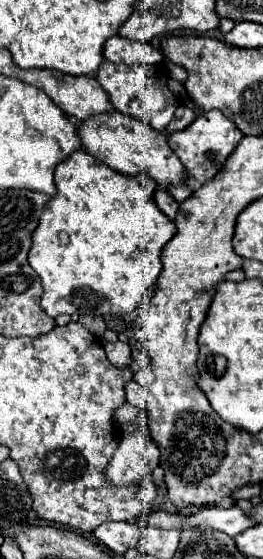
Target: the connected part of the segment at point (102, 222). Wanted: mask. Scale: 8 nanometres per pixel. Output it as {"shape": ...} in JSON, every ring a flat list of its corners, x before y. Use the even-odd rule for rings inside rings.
{"shape":[[84,149,74,151,68,159,64,159,60,165,56,165,54,181,56,181,56,193,46,203,46,209,44,209,44,213,40,217,40,223,38,223,36,231,32,233,32,247,28,251,28,263,38,273,40,281,42,281,42,289,44,289,40,305,44,307,44,311,50,317,56,317,56,315,62,315,62,313,66,313,66,315,72,315,72,313,80,313,80,315,108,315,108,313,128,313,128,311,134,311,136,303,140,303,144,293,156,283,156,279,158,279,158,275,162,271,162,261,160,261,162,249,164,249,164,245,176,233,176,225,156,207,156,203,152,199,158,183,154,179,148,179,148,175,136,175,136,177,120,175,118,171,112,171,108,165,100,163,96,157,88,155]]}

